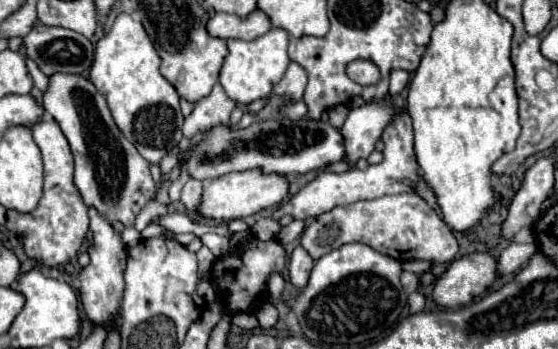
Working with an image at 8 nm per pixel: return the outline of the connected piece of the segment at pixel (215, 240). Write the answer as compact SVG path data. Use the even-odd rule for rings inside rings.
M203 234L201 236L201 242L203 246L207 246L217 258L223 256L227 250L229 250L229 240L225 236L219 236L219 234Z

